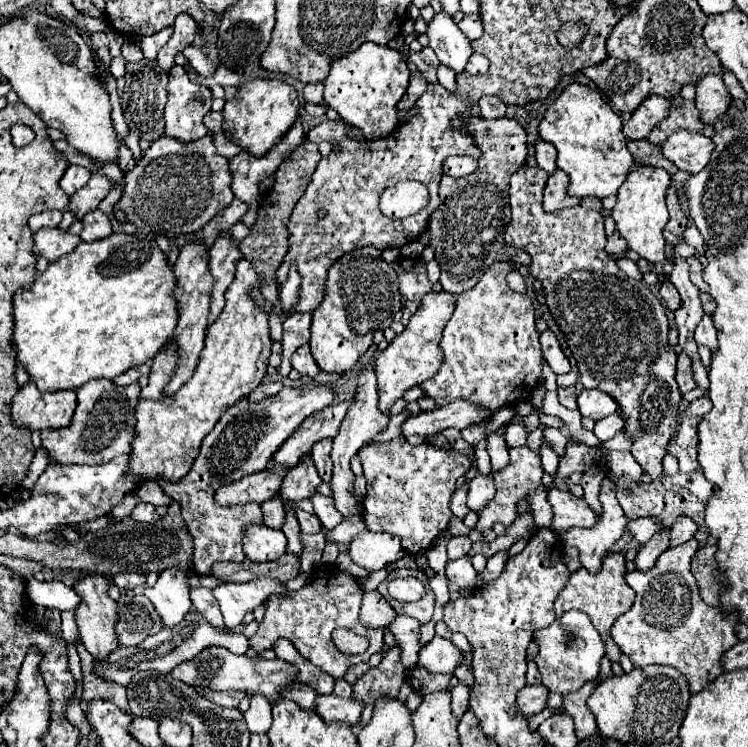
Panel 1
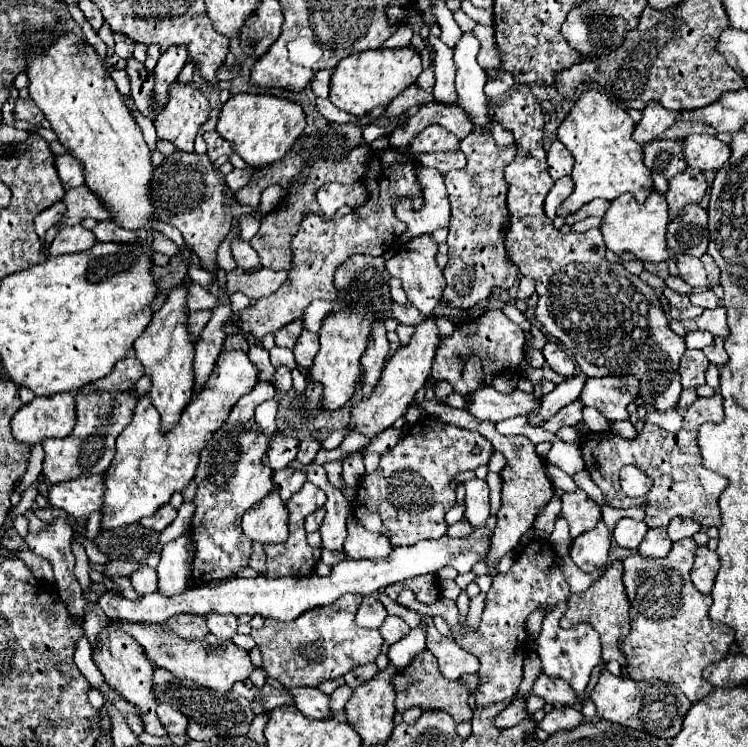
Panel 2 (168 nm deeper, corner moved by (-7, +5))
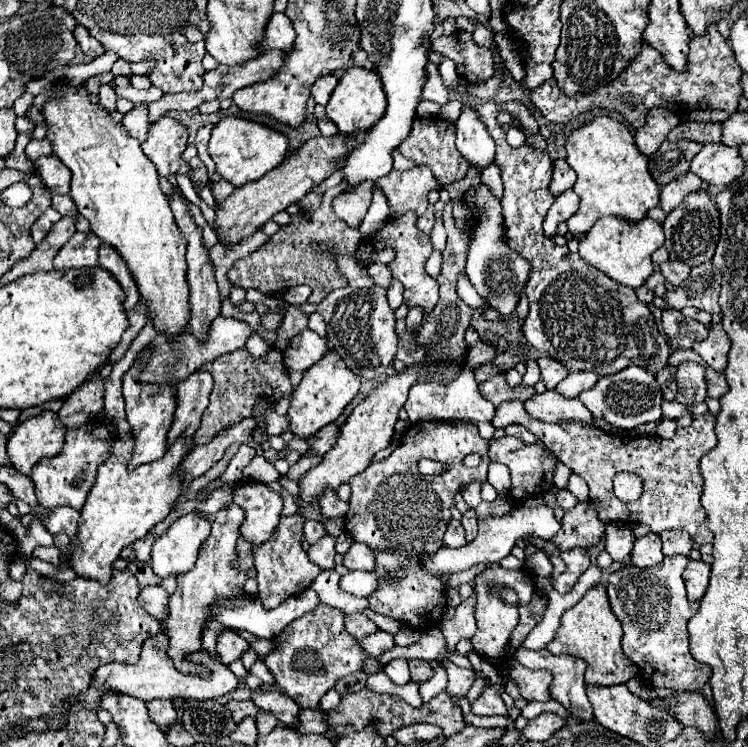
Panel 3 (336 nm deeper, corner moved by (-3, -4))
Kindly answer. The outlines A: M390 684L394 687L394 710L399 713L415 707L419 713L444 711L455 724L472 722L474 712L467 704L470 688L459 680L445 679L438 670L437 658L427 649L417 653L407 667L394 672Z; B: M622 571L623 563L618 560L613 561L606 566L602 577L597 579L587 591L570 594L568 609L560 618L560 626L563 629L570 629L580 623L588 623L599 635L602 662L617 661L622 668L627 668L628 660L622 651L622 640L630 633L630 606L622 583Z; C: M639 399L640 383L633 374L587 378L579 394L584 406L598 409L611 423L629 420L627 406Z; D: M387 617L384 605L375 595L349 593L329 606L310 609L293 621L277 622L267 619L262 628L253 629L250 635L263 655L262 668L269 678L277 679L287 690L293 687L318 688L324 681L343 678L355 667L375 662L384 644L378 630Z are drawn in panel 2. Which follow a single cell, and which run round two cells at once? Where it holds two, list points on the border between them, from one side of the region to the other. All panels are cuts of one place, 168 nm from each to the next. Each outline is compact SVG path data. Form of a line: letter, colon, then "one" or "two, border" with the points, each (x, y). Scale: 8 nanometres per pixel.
A: one
B: one
C: one
D: two, border (364, 596), (356, 608), (354, 620), (360, 626), (377, 630)

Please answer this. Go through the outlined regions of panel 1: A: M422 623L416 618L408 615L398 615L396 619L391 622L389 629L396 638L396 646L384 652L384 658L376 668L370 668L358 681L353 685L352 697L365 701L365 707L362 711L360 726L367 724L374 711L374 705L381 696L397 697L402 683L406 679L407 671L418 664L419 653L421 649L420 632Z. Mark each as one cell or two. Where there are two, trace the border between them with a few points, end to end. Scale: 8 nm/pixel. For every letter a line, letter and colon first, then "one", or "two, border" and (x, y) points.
A: two, border (397, 644), (400, 650), (401, 663), (407, 670)

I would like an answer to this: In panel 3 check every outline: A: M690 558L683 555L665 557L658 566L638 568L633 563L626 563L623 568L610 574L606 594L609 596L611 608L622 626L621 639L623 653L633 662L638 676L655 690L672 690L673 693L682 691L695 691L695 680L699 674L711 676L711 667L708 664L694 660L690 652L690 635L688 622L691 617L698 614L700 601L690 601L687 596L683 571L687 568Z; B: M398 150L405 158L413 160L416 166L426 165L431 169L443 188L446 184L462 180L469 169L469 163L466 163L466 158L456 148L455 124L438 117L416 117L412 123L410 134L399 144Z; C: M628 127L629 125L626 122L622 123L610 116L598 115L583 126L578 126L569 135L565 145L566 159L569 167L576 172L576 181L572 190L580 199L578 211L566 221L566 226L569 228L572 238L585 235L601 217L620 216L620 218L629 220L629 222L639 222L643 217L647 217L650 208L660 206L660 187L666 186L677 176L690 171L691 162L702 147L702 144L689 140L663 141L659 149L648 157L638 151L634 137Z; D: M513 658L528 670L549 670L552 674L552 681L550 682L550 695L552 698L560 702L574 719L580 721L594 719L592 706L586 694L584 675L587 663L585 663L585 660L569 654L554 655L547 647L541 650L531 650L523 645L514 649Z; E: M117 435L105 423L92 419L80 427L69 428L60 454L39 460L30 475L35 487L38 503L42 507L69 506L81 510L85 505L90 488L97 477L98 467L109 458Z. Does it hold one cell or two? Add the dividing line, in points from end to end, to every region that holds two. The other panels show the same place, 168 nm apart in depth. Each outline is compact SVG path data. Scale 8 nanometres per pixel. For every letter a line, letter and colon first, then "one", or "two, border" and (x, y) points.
A: one
B: one
C: two, border (648, 157), (648, 172), (660, 186)
D: one
E: one

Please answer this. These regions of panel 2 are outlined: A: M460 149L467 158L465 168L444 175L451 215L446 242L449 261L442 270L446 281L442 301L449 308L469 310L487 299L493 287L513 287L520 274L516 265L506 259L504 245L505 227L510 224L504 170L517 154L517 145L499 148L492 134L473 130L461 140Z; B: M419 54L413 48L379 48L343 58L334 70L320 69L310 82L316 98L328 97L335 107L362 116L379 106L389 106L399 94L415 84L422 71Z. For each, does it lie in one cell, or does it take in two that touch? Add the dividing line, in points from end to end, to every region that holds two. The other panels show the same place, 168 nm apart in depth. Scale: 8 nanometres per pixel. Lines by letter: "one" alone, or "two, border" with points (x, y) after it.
A: one
B: two, border (333, 70), (330, 74), (328, 96)

